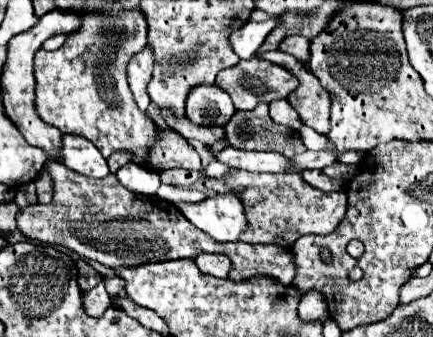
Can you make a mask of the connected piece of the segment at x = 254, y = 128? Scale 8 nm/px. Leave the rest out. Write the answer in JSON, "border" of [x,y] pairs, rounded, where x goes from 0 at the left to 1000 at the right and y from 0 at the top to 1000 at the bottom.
{"border":[[[594,309],[580,332],[543,332],[524,362],[520,392],[529,427],[557,445],[630,445],[663,469],[704,445],[686,386],[644,374],[626,356],[621,309]]]}

